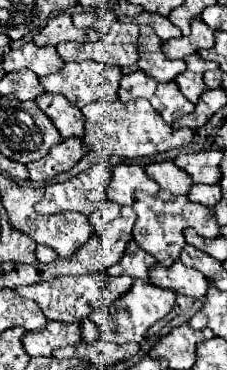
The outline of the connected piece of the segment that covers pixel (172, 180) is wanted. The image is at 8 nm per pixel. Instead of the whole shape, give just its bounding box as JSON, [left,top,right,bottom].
[145,162,193,194]

